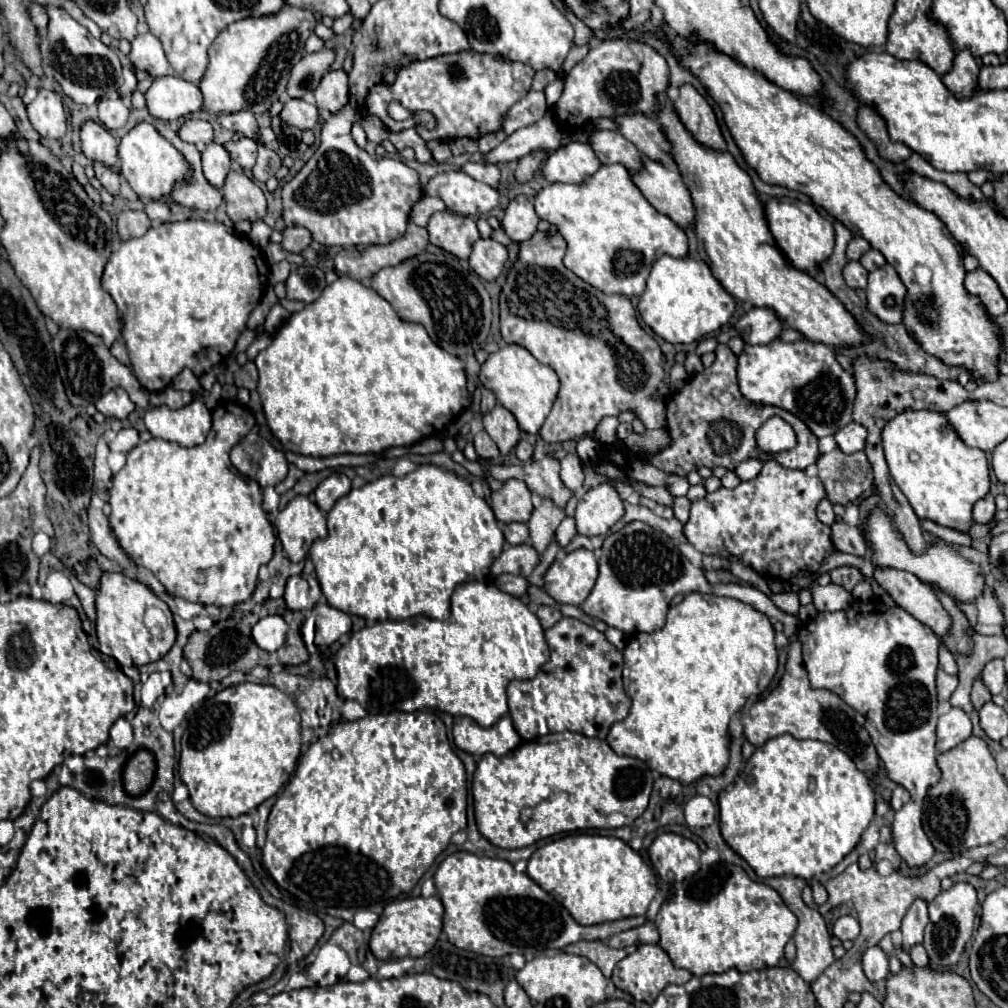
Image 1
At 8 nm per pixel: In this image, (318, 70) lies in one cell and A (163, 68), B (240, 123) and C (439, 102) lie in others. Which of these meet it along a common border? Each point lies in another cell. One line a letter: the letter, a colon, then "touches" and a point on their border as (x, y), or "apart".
A: apart
B: apart
C: apart

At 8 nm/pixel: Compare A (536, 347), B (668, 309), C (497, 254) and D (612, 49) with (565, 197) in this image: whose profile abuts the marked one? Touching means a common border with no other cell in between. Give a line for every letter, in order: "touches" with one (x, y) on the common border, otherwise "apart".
A: touches (580, 277)
B: touches (653, 264)
C: apart
D: apart

